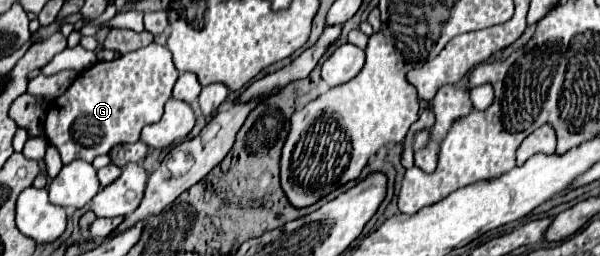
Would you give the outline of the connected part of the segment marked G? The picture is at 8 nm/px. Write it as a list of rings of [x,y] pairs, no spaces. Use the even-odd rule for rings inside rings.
[[[155,42],[125,56],[119,56],[113,62],[97,62],[95,66],[83,70],[63,96],[59,96],[49,104],[45,120],[45,136],[59,150],[63,164],[69,164],[71,160],[77,158],[93,162],[93,158],[109,154],[111,148],[117,144],[137,142],[145,124],[159,122],[163,116],[163,106],[171,98],[171,90],[177,78],[179,72],[171,60],[171,52]]]

